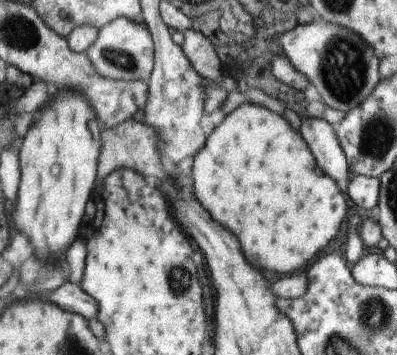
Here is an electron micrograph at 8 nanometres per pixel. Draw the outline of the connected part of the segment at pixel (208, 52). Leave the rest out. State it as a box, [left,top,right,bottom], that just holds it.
[181,28,237,92]

